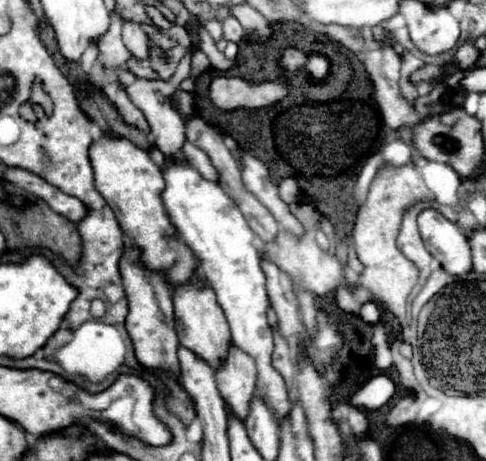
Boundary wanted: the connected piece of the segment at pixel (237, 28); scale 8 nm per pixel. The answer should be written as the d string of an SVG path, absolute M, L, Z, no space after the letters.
M227 16L227 18L221 22L221 26L223 26L223 36L225 36L225 40L239 42L239 40L245 36L245 30L241 28L241 24L239 24L235 18L231 18L231 16Z

